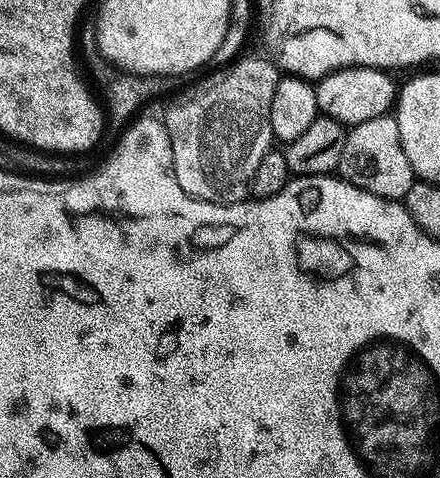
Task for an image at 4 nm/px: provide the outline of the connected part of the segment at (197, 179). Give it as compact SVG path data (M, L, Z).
M246 55L215 69L212 75L205 76L200 83L185 88L183 92L180 90L174 96L176 99L168 105L167 112L162 112L161 118L167 126L173 149L177 185L181 185L181 189L185 189L185 193L194 199L204 199L210 203L237 203L246 200L251 178L253 173L257 173L261 157L272 150L269 109L273 105L273 92L277 90L281 72L270 58L258 59L255 55Z

